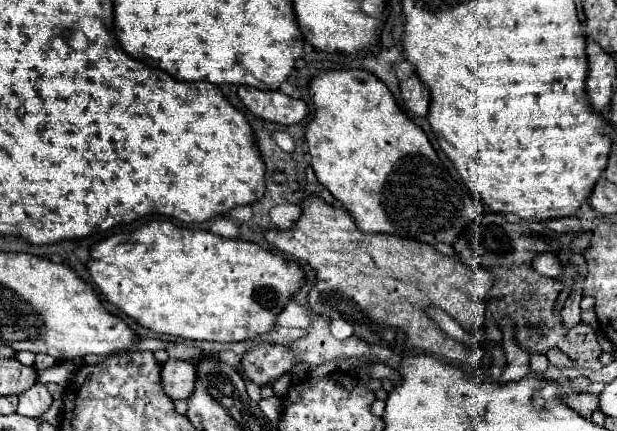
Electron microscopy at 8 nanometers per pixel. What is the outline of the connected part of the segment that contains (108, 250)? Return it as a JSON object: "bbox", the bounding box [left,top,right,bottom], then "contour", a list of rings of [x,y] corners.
{"bbox":[88,221,306,343],"contour":[[[152,221],[142,225],[142,229],[136,229],[132,233],[116,233],[100,243],[96,243],[90,251],[92,261],[88,263],[88,271],[94,279],[94,283],[100,287],[100,291],[106,295],[106,299],[116,305],[118,309],[122,309],[128,317],[132,317],[134,321],[138,321],[142,327],[148,327],[156,333],[168,333],[168,335],[176,335],[182,339],[194,339],[194,341],[220,341],[220,343],[236,343],[236,341],[246,341],[246,339],[254,339],[258,335],[264,335],[268,331],[272,331],[272,327],[276,325],[276,317],[284,311],[284,307],[288,305],[288,301],[292,299],[292,295],[296,291],[300,291],[300,287],[304,285],[304,277],[306,273],[302,271],[302,267],[296,261],[290,261],[282,255],[276,255],[256,243],[248,243],[242,239],[226,239],[226,237],[218,237],[210,231],[194,231],[194,229],[184,229],[184,227],[176,227],[170,221]]]}

